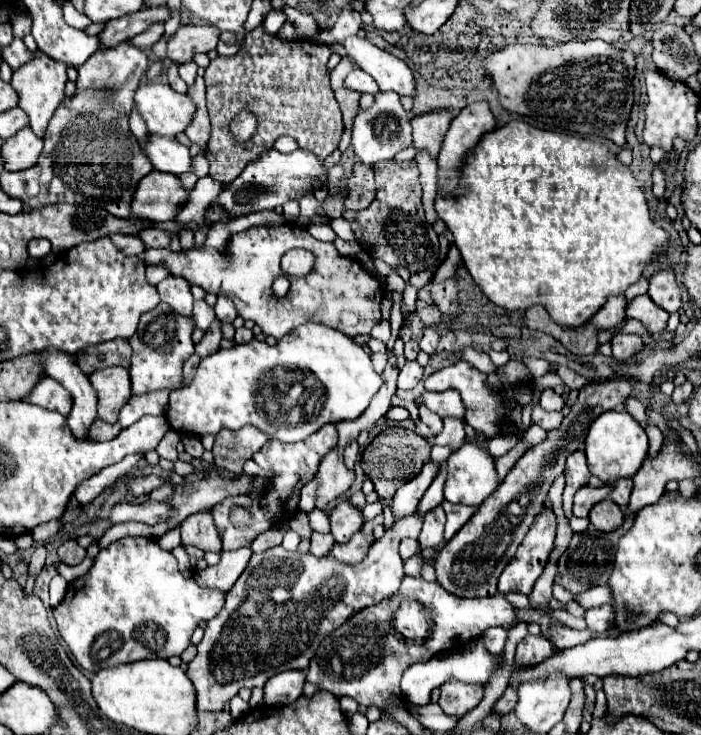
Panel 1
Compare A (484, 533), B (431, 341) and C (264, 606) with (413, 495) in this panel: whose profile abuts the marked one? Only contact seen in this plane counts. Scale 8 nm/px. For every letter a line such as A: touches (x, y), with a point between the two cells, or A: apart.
A: apart
B: apart
C: touches (423, 495)

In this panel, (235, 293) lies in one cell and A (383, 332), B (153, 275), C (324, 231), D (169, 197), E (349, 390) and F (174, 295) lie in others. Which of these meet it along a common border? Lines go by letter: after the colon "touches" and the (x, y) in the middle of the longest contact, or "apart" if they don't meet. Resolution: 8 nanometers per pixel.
A: touches (374, 326)
B: touches (160, 264)
C: touches (316, 237)
D: apart
E: touches (320, 324)
F: touches (181, 277)

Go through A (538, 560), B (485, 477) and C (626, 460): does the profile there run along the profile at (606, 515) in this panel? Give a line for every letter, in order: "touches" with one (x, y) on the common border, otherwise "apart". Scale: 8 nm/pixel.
A: apart
B: apart
C: apart

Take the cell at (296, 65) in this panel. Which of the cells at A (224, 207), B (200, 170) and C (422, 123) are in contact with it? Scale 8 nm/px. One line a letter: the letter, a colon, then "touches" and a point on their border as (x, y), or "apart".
A: touches (247, 164)
B: touches (208, 163)
C: apart

